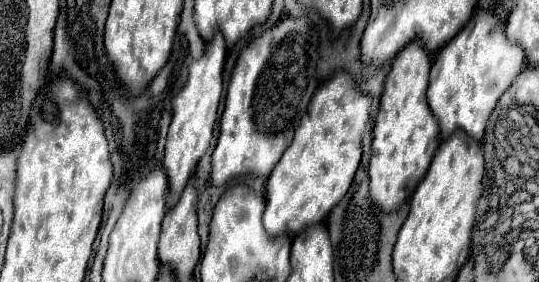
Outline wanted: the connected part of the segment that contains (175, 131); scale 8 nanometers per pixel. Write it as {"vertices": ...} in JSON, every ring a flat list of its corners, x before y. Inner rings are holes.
{"vertices":[[217,32,215,38,211,42,207,42,203,56,189,66,189,80,173,100,173,120,169,126,167,144,165,144,165,158,163,158,163,168,167,174,167,208,175,206,183,188,187,186,189,178,195,172,199,158,207,152,207,148,211,144,213,126,215,126,219,102,223,96,225,54,227,54,225,40]]}

